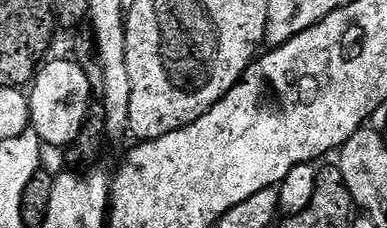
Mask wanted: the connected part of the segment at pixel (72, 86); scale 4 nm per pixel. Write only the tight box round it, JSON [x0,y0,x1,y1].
[28,59,94,145]

